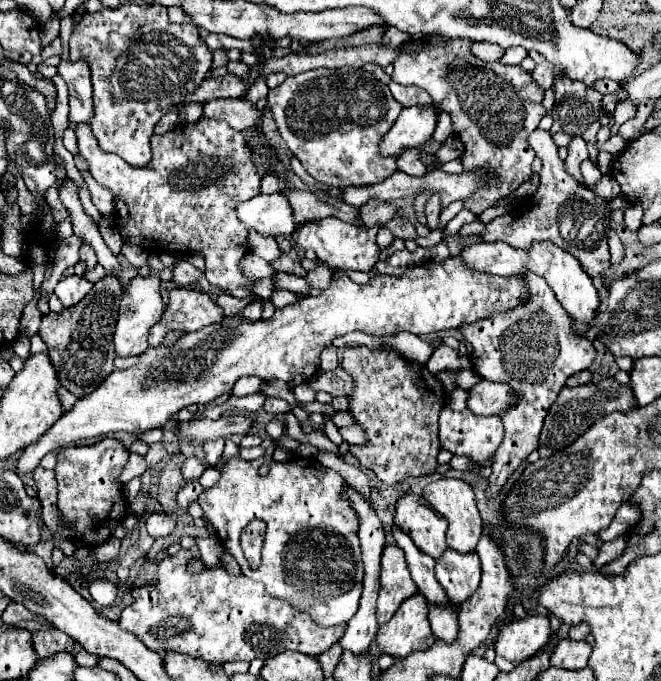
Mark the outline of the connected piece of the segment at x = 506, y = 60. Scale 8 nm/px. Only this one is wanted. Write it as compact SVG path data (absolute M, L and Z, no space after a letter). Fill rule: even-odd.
M509 48L505 50L505 56L501 58L503 64L521 64L527 58L527 50L525 48Z

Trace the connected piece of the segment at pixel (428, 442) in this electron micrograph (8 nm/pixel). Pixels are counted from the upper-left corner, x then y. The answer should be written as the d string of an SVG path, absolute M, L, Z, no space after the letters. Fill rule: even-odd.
M353 346L343 352L341 366L353 376L355 392L351 396L349 410L357 418L357 424L367 432L365 446L351 446L349 452L359 458L361 466L371 468L385 484L397 484L409 476L425 476L437 470L437 420L445 406L445 390L437 376L427 372L423 364L409 362L397 356L383 356L379 350L367 346Z

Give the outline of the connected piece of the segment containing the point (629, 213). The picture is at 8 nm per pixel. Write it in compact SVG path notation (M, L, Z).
M631 204L631 206L627 206L623 212L625 212L625 226L627 226L629 230L637 232L637 230L639 230L639 226L641 226L643 208L639 206L639 210L637 210L637 204Z

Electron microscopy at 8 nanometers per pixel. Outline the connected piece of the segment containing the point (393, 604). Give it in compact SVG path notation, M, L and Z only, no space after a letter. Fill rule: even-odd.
M395 544L385 546L381 556L381 588L377 598L377 620L387 624L403 600L417 594L419 588L409 576L409 568L403 560L403 550Z

